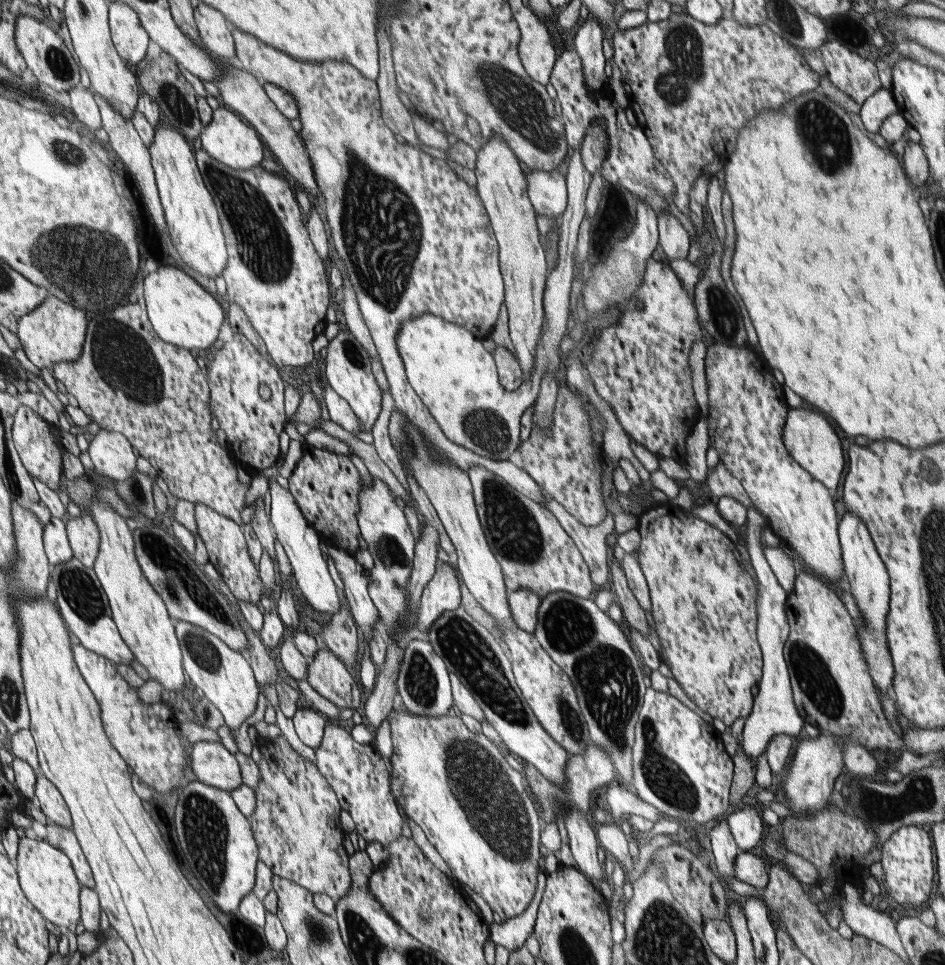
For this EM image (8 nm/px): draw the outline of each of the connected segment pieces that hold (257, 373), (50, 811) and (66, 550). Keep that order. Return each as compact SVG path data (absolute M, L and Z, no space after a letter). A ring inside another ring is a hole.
M235 334L229 342L225 342L219 350L207 350L203 356L209 386L211 386L211 402L213 418L217 426L223 430L225 440L229 442L229 450L233 458L243 464L243 468L269 468L275 466L277 460L277 436L285 422L285 396L283 396L283 382L277 374L277 368L271 366L257 348L245 340L243 336ZM265 384L271 392L267 400L263 400L257 392L257 386Z
M39 768L35 772L33 790L35 790L35 798L39 798L39 808L41 808L43 816L47 818L47 822L53 822L55 826L69 828L71 826L69 808L65 806L61 792L57 792L57 788L41 774Z
M51 516L49 522L43 524L41 538L43 538L43 548L45 548L49 564L61 564L61 562L73 558L73 552L71 552L69 542L67 542L65 524L59 518Z

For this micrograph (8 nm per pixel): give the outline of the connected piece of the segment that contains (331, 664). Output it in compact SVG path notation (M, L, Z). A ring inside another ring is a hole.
M317 650L307 668L307 682L319 696L335 704L339 710L355 710L361 702L353 676L333 652Z

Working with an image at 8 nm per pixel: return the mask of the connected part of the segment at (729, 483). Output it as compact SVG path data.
M717 464L713 470L707 470L705 486L713 496L717 496L717 498L729 496L735 502L743 504L749 514L757 514L755 506L751 504L751 498L747 496L745 488L741 486L741 482L737 478L733 478L733 474L729 474L729 470L725 470L723 464Z

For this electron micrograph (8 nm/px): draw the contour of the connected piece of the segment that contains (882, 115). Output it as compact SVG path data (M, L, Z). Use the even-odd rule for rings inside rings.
M879 88L875 94L871 94L871 96L861 104L859 118L861 118L861 124L863 124L865 132L879 132L881 122L883 122L887 116L895 114L895 112L897 112L897 106L895 106L895 100L893 100L891 90Z

